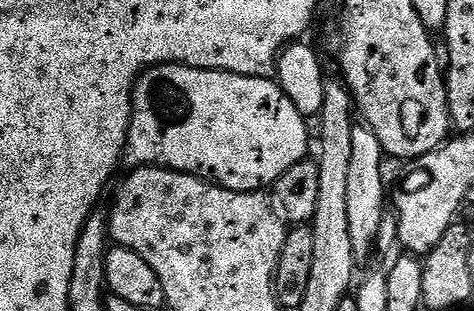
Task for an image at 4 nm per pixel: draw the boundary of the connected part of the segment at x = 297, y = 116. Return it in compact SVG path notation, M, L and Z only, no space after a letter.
M169 64L166 66L151 66L149 70L145 70L139 78L136 79L136 85L132 88L132 119L130 120L130 128L128 129L128 145L126 147L127 161L132 161L133 167L137 166L161 166L164 170L177 170L183 174L192 174L195 178L202 178L205 182L212 182L216 186L221 186L227 190L234 192L250 192L251 190L258 190L261 192L267 191L269 188L275 187L276 181L287 172L290 168L294 168L294 164L305 161L309 157L308 154L308 126L305 115L298 112L298 108L294 108L294 104L290 104L290 96L284 94L279 81L273 80L271 77L255 78L254 76L242 76L234 72L222 72L221 70L203 70L202 68L190 68L189 66L177 66Z

